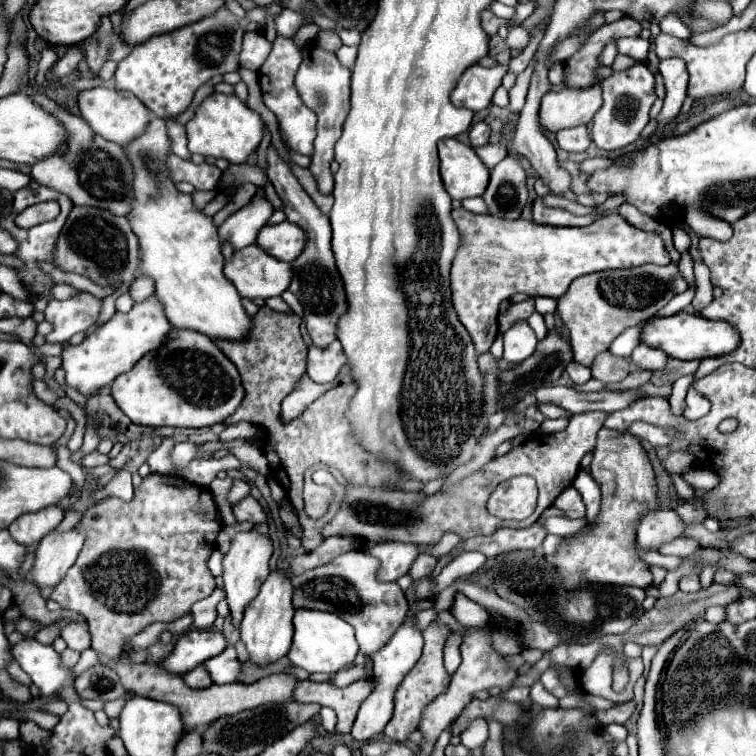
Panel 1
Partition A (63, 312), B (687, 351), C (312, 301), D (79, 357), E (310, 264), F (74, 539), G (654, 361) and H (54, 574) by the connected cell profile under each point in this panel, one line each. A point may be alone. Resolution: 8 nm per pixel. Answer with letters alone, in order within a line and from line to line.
A
B
C E
D
F H
G

